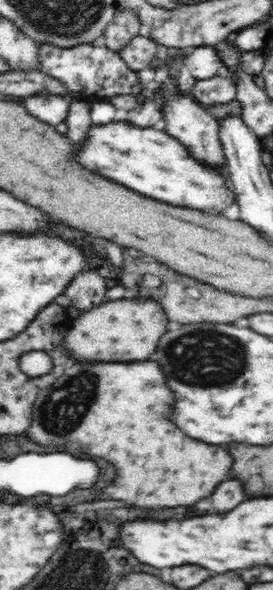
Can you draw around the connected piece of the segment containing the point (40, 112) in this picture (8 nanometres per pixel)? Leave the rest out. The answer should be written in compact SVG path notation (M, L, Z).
M35 94L25 97L22 104L29 114L41 122L59 126L59 122L67 118L72 99L67 95Z

